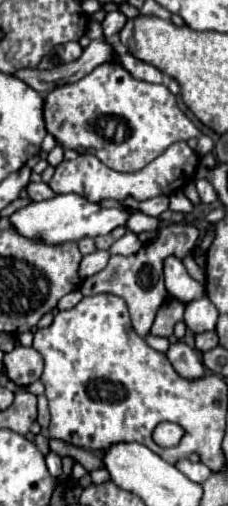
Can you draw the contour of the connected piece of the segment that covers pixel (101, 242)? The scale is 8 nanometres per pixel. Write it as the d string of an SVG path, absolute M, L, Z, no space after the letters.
M116 227L114 231L110 231L110 233L104 235L104 237L96 237L96 247L98 247L98 249L110 249L112 243L114 243L116 239L120 239L124 233L126 233L126 227Z

